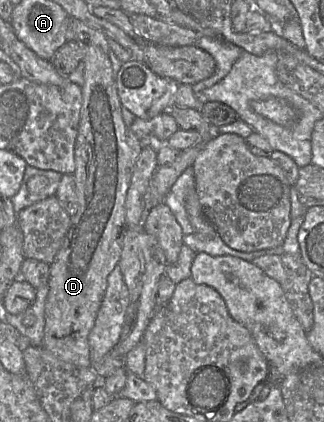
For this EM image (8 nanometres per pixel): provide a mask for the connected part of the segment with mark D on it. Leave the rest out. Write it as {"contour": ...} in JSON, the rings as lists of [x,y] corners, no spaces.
{"contour":[[[80,20],[70,21],[75,39],[87,48],[84,84],[81,87],[82,106],[75,143],[75,192],[78,208],[71,217],[69,229],[63,243],[50,263],[48,278],[48,295],[45,302],[45,326],[41,347],[62,361],[76,366],[90,368],[90,348],[88,335],[95,324],[95,319],[103,300],[107,278],[118,265],[122,251],[122,237],[125,229],[125,201],[129,189],[135,163],[142,147],[140,140],[131,129],[125,125],[121,114],[121,102],[117,94],[109,52],[108,38],[102,32],[95,30]]]}

